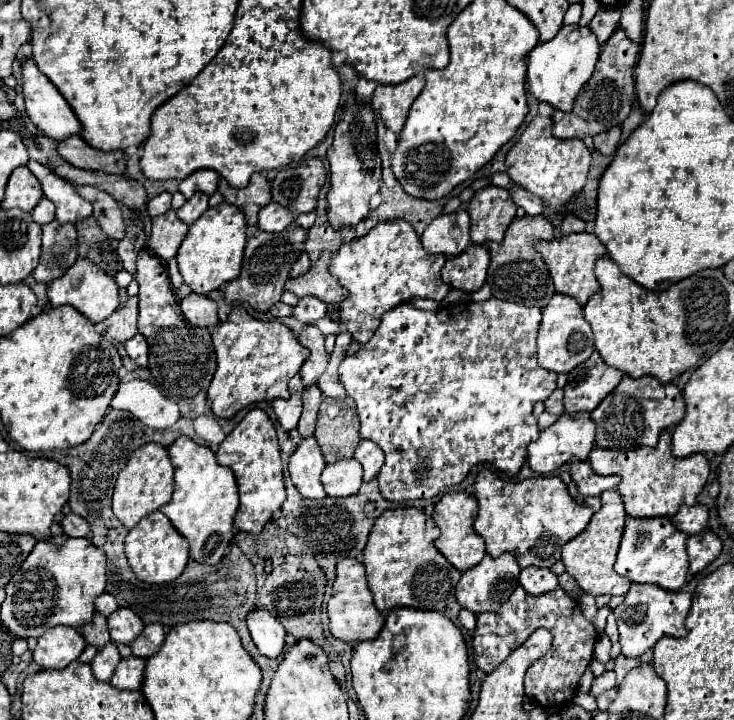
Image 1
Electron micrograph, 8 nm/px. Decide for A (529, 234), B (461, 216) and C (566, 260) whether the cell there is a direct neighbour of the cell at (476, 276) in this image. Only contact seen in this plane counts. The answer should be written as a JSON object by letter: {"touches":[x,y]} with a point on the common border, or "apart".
{"A":{"touches":[489,262]},"B":{"touches":[463,251]},"C":"apart"}

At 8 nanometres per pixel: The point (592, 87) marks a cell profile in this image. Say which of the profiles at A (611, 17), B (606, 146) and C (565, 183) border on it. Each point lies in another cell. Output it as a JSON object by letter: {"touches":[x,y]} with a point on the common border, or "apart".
{"A":{"touches":[610,35]},"B":{"touches":[605,131]},"C":{"touches":[561,138]}}

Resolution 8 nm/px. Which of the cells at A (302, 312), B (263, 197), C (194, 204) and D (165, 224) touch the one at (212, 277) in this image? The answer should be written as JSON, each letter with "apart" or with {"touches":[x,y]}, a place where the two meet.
{"A":"apart","B":{"touches":[238,208]},"C":{"touches":[199,216]},"D":{"touches":[182,242]}}

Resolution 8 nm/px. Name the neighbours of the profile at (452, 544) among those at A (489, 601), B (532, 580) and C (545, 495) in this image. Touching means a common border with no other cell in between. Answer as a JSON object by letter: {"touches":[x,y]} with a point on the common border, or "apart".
{"A":{"touches":[474,565]},"B":"apart","C":{"touches":[474,527]}}

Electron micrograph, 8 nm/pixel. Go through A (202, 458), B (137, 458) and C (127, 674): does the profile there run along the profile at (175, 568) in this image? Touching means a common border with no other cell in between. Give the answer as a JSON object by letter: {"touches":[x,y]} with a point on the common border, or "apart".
{"A":{"touches":[177,531]},"B":{"touches":[143,518]},"C":"apart"}

